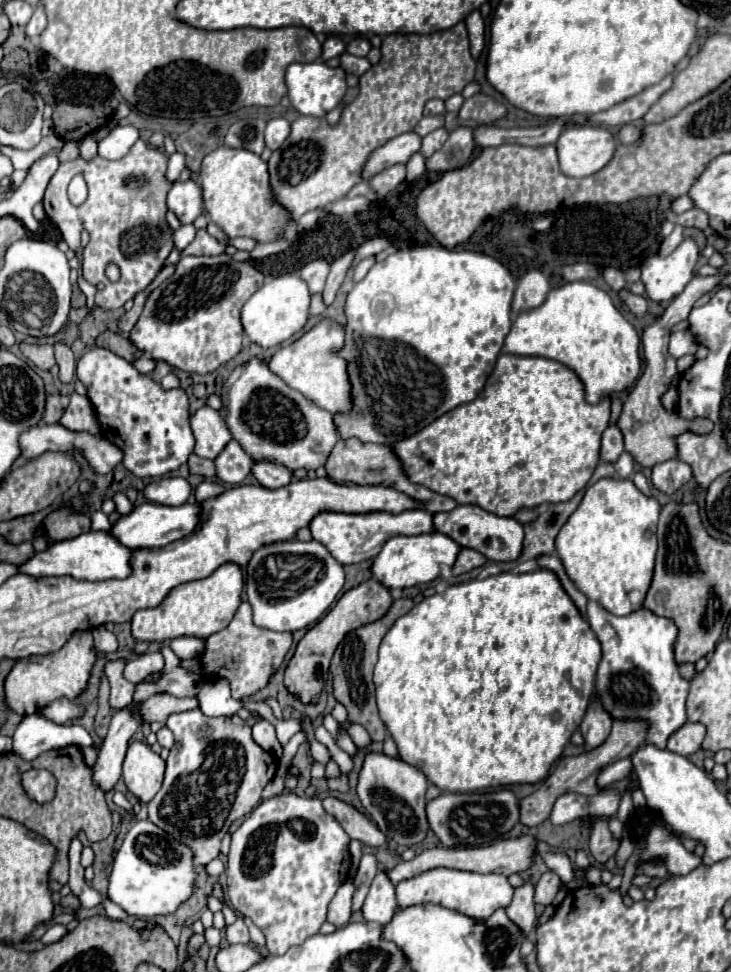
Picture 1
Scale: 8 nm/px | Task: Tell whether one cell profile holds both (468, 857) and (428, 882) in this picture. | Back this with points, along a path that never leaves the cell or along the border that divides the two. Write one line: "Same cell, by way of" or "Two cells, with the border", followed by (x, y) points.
Two cells, with the border (395, 887), (400, 882), (408, 880), (408, 878), (415, 878), (418, 874), (423, 874), (434, 868), (451, 868), (480, 874), (496, 873), (507, 877)

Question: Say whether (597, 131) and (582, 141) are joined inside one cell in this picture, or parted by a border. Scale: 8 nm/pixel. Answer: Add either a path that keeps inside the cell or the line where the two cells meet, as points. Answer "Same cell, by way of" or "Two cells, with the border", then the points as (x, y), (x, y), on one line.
Same cell, by way of (588, 137)

